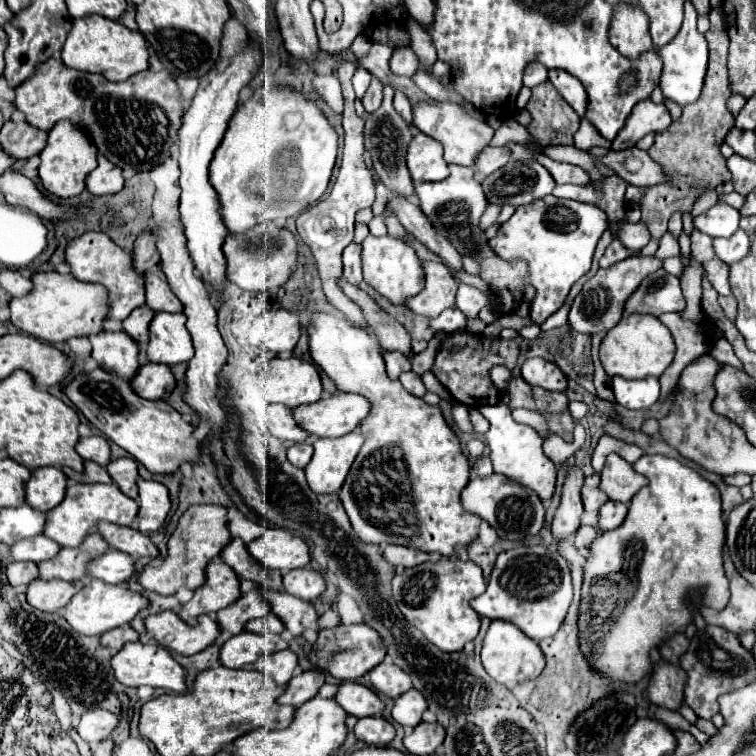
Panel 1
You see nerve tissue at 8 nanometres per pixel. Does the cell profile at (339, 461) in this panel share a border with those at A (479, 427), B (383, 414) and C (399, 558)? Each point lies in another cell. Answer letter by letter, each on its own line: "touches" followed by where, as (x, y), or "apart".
A: apart
B: touches (354, 459)
C: apart

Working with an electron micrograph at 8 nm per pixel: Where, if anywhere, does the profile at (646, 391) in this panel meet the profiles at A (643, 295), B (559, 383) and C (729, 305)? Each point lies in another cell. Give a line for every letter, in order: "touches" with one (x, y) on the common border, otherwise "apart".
A: apart
B: apart
C: apart

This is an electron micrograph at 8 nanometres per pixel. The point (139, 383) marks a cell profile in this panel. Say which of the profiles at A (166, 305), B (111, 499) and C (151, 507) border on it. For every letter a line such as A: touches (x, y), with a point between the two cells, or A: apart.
A: apart
B: apart
C: apart

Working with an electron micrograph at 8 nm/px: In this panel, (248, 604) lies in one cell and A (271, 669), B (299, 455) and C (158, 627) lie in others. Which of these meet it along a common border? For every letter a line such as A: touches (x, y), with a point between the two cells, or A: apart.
A: apart
B: apart
C: touches (217, 622)

